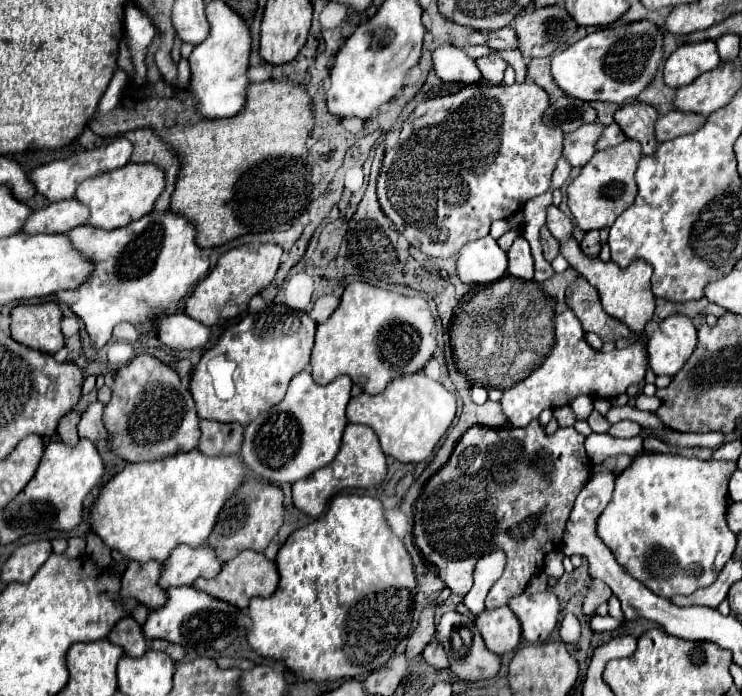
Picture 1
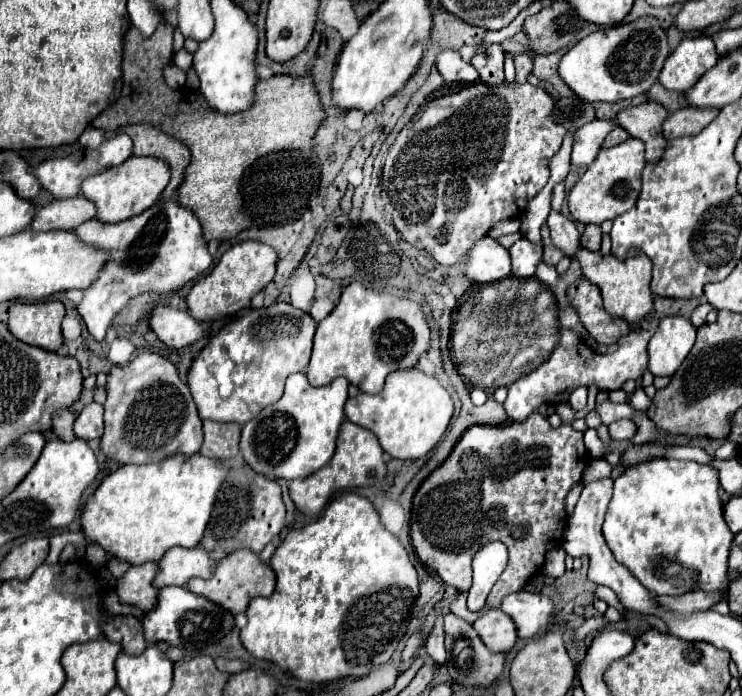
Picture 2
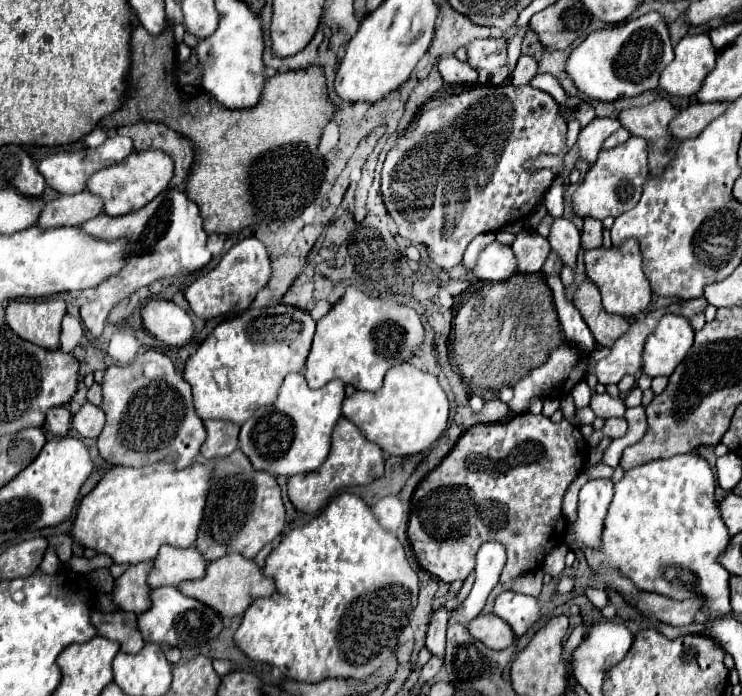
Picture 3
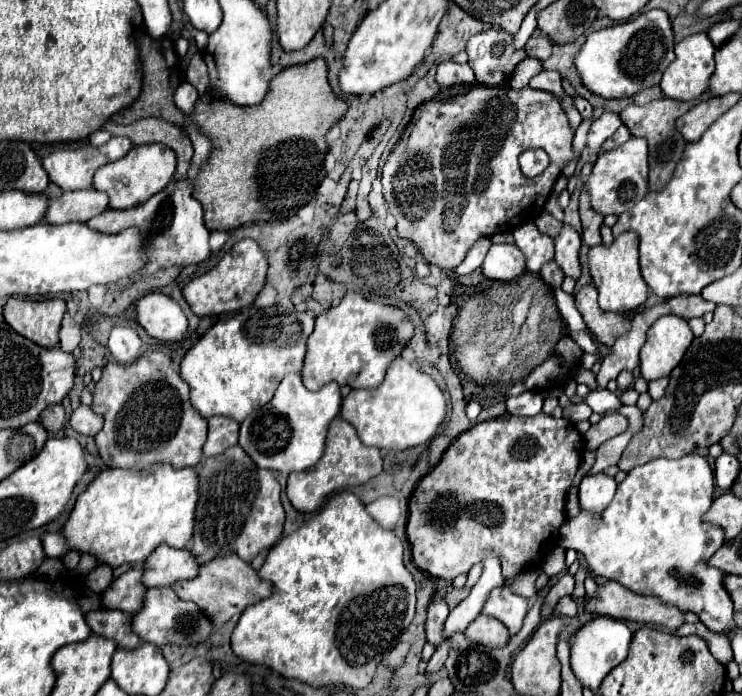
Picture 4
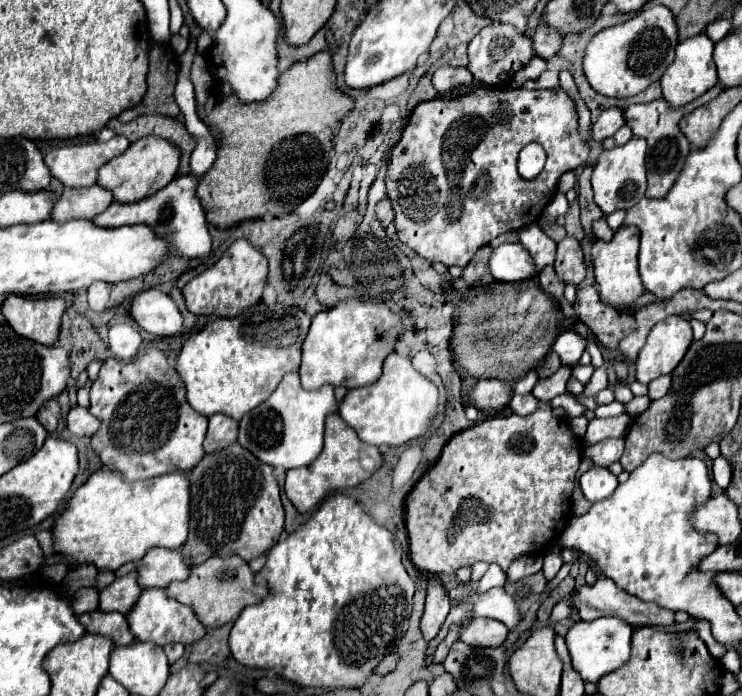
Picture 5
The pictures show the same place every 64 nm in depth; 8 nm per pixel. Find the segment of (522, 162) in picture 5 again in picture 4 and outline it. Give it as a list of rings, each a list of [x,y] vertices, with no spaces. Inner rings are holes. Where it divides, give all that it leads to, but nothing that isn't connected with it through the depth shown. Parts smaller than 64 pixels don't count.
[[[526,150],[522,156],[520,156],[520,168],[524,172],[524,176],[538,176],[540,172],[544,172],[548,168],[550,160],[548,160],[548,154],[544,150]]]

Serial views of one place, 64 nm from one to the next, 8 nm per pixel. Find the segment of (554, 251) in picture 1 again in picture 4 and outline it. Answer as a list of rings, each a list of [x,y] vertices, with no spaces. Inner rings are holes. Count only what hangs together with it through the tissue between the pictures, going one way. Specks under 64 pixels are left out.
[[[550,260],[550,262],[548,262],[548,264],[544,264],[544,268],[540,270],[540,276],[544,278],[544,282],[548,282],[548,286],[556,288],[556,286],[560,286],[560,284],[562,284],[564,272],[560,270],[560,266],[558,266],[554,260]]]

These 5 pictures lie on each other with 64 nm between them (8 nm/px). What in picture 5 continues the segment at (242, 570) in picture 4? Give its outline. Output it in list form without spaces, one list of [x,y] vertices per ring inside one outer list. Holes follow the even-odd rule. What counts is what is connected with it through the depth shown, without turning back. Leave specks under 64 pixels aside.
[[[212,556],[204,564],[192,566],[192,576],[182,582],[172,582],[166,592],[182,604],[192,606],[206,628],[216,628],[236,620],[246,606],[262,602],[268,596],[268,586],[254,582],[254,572],[250,570],[248,562],[240,560],[240,556]]]

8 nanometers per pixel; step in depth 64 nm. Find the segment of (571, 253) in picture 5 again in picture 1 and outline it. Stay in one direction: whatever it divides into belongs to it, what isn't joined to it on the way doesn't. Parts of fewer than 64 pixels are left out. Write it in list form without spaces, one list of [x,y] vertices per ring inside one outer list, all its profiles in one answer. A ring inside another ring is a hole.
[[[554,204],[548,206],[548,210],[546,210],[546,226],[550,228],[550,232],[556,240],[564,240],[564,238],[572,236],[572,220]]]

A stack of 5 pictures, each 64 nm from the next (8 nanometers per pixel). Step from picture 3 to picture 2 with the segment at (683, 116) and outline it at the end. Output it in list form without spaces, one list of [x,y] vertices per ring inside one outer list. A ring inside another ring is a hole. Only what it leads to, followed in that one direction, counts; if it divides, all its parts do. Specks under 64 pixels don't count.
[[[682,108],[674,114],[670,114],[662,124],[662,134],[666,138],[680,138],[700,132],[710,124],[710,120],[716,118],[718,110],[696,110],[696,108]]]

